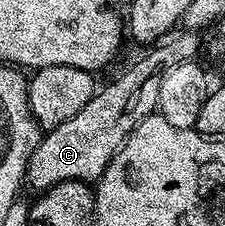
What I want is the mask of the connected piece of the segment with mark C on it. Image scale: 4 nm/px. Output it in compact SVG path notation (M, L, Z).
M177 31L168 39L154 44L145 51L130 69L125 69L110 85L102 84L97 92L72 119L48 130L35 147L25 168L24 184L36 191L44 191L64 181L100 181L111 159L123 147L123 143L135 131L144 117L154 116L159 99L159 85L168 68L184 61L194 60L203 49L202 34L197 31Z

